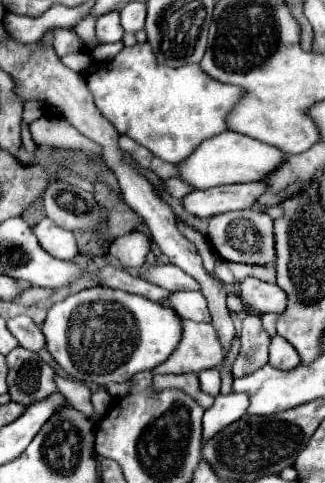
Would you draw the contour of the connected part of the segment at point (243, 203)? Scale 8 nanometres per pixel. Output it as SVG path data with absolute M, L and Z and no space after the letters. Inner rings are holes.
M262 182L228 184L228 186L208 188L208 190L192 190L190 194L182 198L182 206L186 212L198 218L210 218L230 210L248 208L252 202L258 200L262 192L264 192Z

